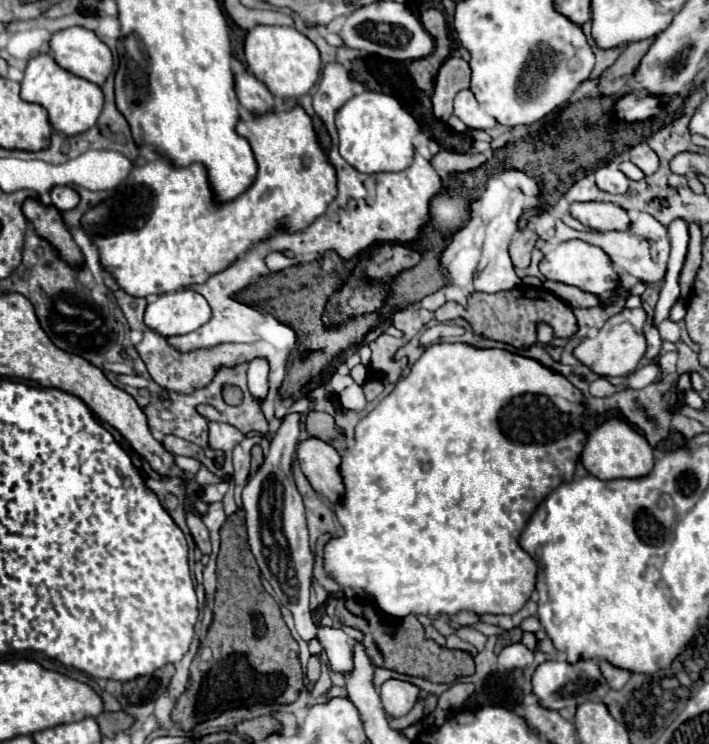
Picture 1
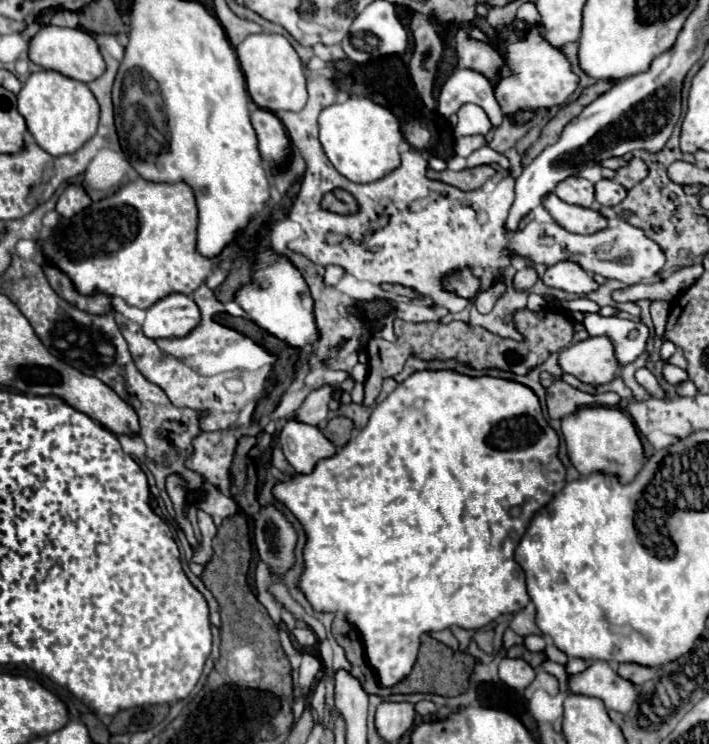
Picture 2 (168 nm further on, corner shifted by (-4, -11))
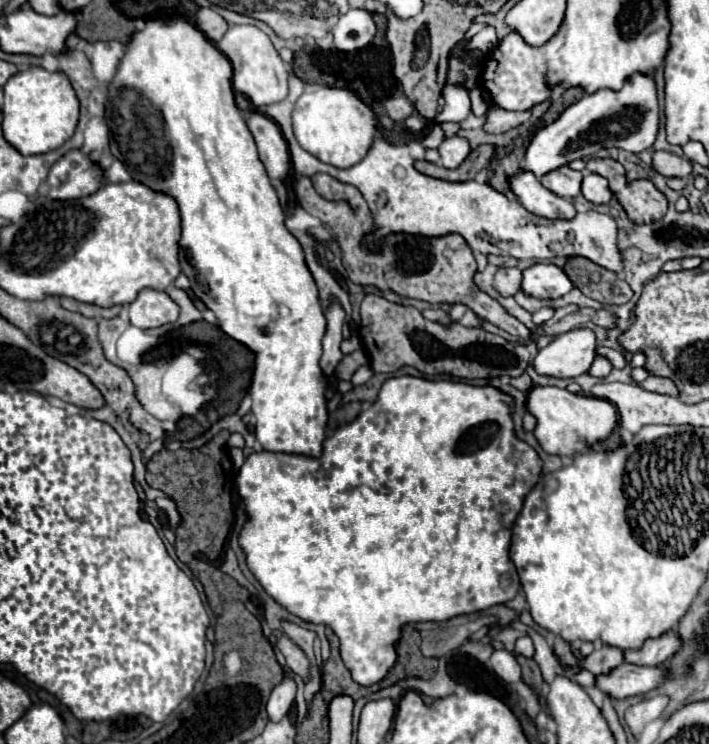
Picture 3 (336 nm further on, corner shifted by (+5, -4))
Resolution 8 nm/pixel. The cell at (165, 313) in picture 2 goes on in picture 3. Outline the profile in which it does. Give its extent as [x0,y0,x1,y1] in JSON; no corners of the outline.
[128,289,178,329]

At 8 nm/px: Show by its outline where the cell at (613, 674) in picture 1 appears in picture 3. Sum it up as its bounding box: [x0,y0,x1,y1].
[624,631,682,665]

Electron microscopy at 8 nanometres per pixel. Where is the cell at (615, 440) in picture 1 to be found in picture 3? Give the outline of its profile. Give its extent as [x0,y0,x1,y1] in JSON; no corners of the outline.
[524,385,618,457]

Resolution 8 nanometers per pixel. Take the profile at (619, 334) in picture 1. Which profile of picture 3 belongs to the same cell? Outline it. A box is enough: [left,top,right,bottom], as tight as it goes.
[532,329,596,379]

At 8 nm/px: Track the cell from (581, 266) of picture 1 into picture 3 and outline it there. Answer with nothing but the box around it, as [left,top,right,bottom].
[520,263,574,299]

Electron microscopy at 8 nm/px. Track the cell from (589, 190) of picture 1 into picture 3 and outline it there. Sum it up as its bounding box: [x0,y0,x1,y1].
[540,165,584,199]

